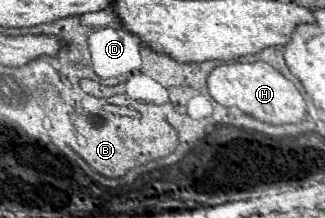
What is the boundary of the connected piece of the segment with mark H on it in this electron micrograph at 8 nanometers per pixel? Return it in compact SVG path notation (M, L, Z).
M264 61L218 65L208 77L208 89L216 103L224 107L236 107L268 125L302 123L306 119L306 101L302 93L292 85L292 81L288 81L280 71Z

